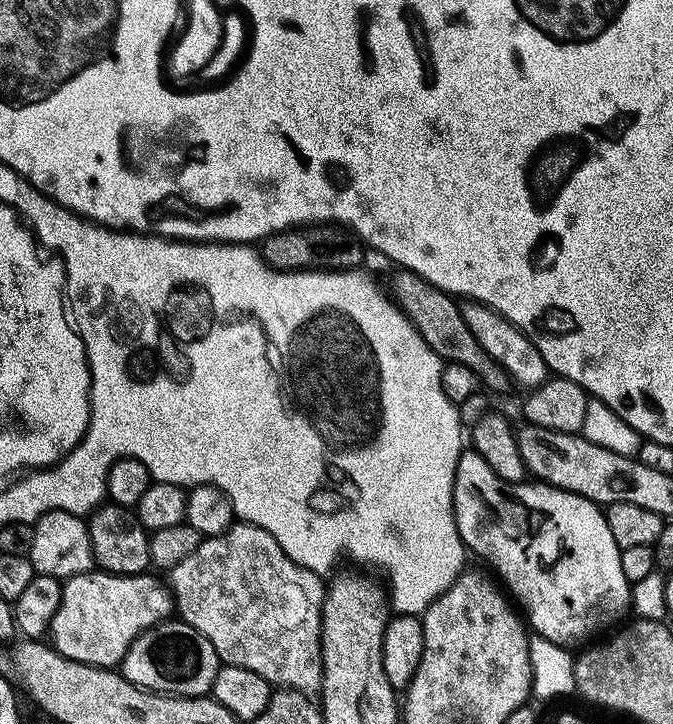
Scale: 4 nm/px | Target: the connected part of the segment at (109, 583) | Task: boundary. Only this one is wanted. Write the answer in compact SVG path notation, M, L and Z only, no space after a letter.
M103 570L83 572L67 577L63 581L62 602L52 619L50 643L66 658L83 664L94 664L98 668L112 668L123 660L126 650L146 629L152 628L171 617L174 601L171 591L164 588L149 574L139 576L113 576Z

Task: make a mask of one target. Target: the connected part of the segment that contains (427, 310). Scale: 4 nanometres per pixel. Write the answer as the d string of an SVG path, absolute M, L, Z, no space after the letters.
M401 268L394 271L396 272L390 278L390 286L388 285L391 299L419 330L420 337L428 348L438 353L443 361L469 367L479 377L481 385L487 391L504 392L510 388L510 377L486 354L481 344L474 338L473 331L466 325L459 303L442 291L439 285L429 283L417 272Z

